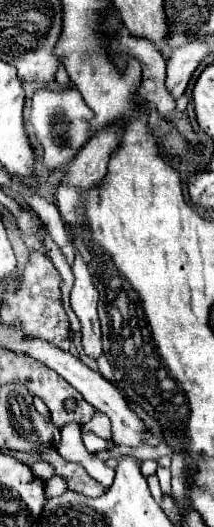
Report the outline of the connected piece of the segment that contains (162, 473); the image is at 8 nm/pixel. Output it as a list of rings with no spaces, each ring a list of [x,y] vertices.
[[[157,467],[157,477],[159,479],[159,484],[164,495],[169,495],[171,491],[171,473],[167,467]]]

